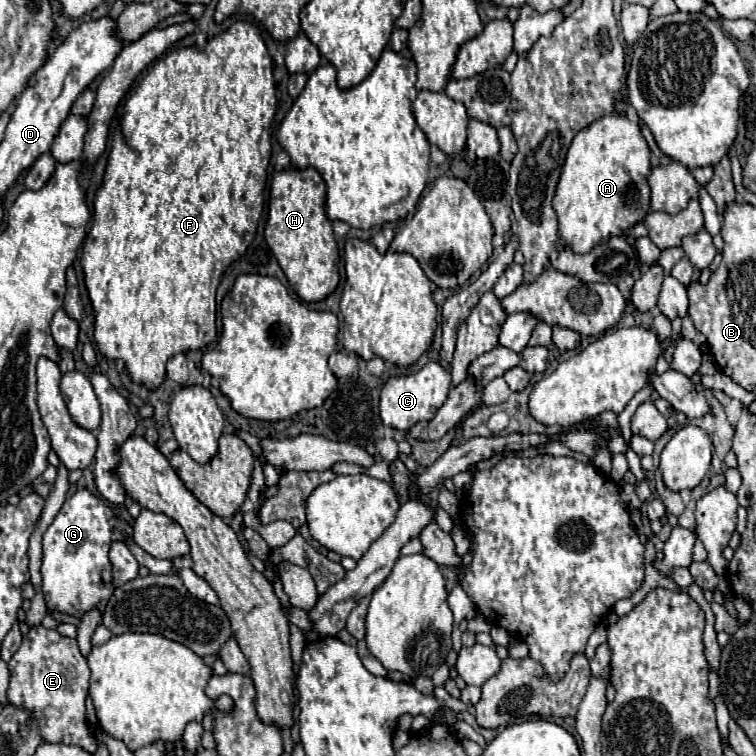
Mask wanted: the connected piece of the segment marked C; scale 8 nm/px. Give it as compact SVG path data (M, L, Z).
M429 362L419 372L413 372L413 374L391 376L381 390L379 416L383 424L405 432L421 420L431 420L441 408L441 404L447 400L449 384L451 384L451 374L439 362Z

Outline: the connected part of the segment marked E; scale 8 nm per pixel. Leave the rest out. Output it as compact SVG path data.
M43 624L33 626L25 636L21 648L7 662L11 680L7 698L9 704L29 710L39 724L45 742L77 744L87 752L95 754L97 742L87 728L85 700L89 694L89 666L81 654L77 640L59 634L57 630L45 628Z

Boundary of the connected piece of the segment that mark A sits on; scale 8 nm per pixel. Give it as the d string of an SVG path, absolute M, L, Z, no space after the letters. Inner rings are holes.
M617 112L595 120L573 138L553 200L565 246L585 254L601 240L629 230L647 216L651 196L647 186L649 158L651 152L639 124Z

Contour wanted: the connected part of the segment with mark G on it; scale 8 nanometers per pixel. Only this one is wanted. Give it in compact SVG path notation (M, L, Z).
M89 490L71 494L43 534L41 576L47 610L73 618L83 618L89 610L103 612L109 596L115 592L109 548L117 540L127 542L131 536L131 524L115 516L113 508L105 500L93 496Z

